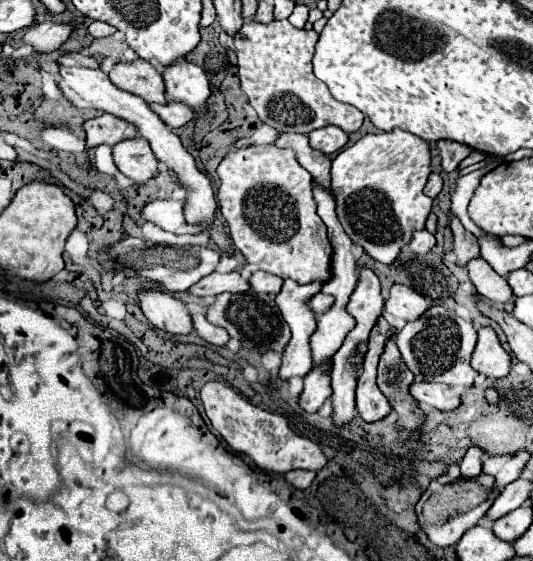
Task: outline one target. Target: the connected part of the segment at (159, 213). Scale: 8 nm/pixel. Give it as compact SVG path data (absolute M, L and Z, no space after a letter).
M155 200L143 208L143 218L155 222L173 234L199 234L205 230L203 224L187 224L183 216L183 200Z

